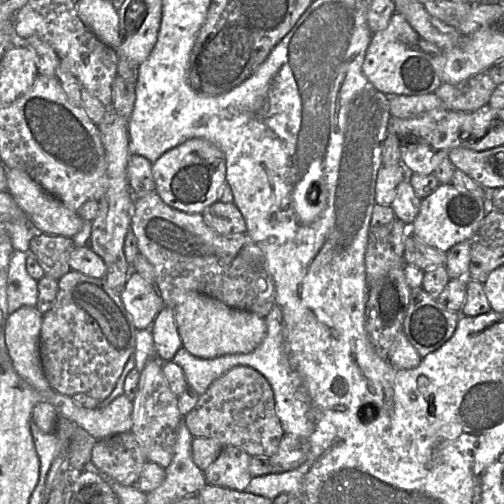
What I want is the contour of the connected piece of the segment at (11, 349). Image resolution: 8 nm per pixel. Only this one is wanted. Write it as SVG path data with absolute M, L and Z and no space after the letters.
M25 306L10 314L5 328L5 343L13 367L33 388L52 389L44 374L40 357L40 332L43 314Z

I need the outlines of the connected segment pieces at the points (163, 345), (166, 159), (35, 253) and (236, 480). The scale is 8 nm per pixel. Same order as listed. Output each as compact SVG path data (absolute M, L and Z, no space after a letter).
M164 306L150 327L154 341L156 356L161 362L171 361L182 347L175 314L172 306Z
M191 138L164 153L152 163L156 193L170 207L186 212L201 213L218 202L219 193L226 183L226 163L223 152L202 138Z
M35 233L29 242L29 254L42 266L45 276L59 281L71 271L69 257L75 246L71 238Z
M225 446L210 467L203 471L207 483L244 491L253 478L249 472L250 458L238 447Z

